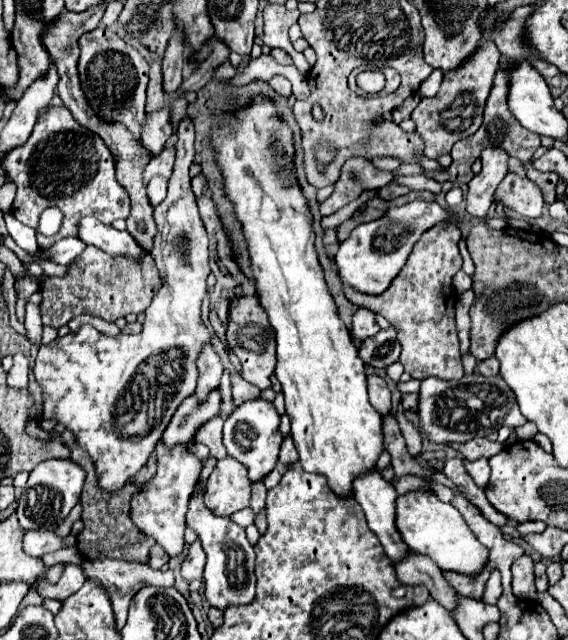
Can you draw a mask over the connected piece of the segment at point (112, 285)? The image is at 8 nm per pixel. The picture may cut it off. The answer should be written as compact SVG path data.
M86 246L86 250L72 260L64 278L48 278L42 286L40 316L46 326L60 328L80 314L92 314L114 322L126 314L140 314L152 302L152 296L160 290L160 276L150 256L132 264L132 260L120 260L120 256L108 256L100 248Z

